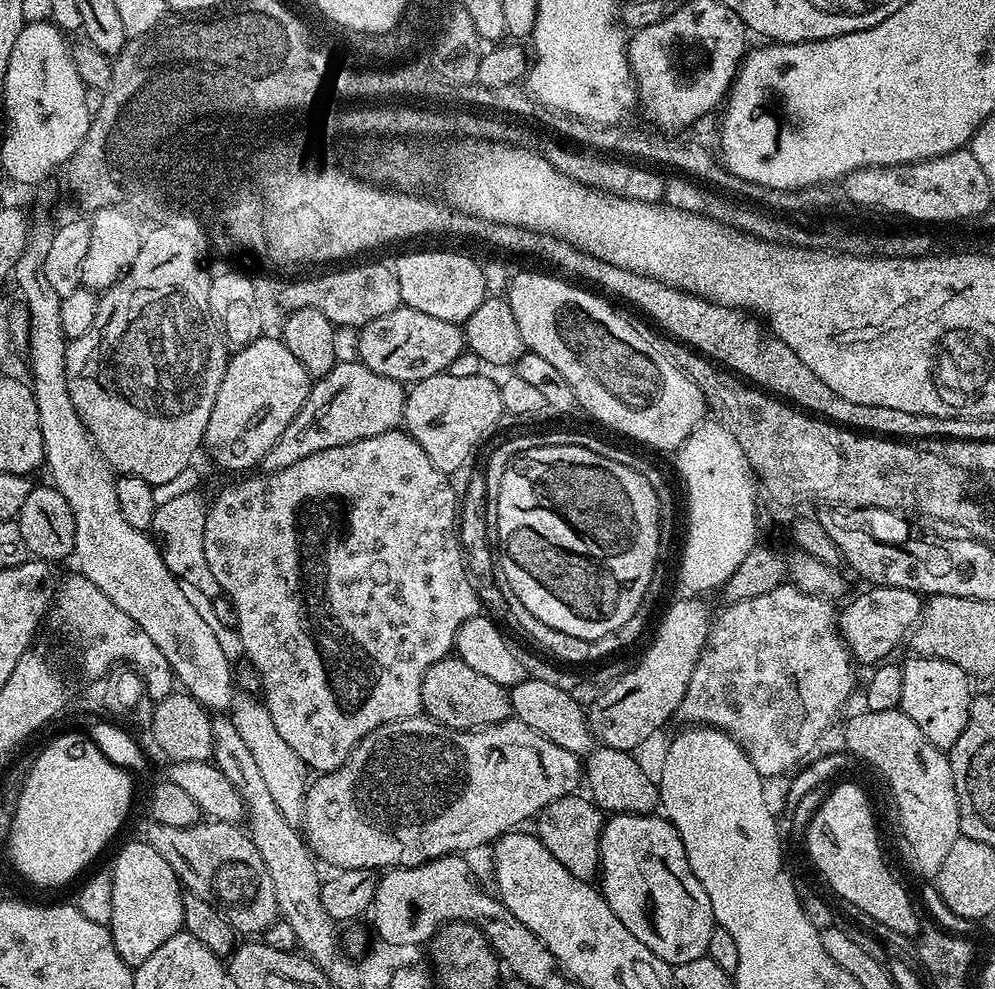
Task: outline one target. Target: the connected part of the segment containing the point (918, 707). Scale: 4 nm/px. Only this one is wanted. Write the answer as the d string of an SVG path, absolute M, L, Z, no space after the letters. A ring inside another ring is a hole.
M913 655L912 660L903 661L902 667L902 702L899 711L905 712L926 734L926 738L935 748L951 750L954 742L966 730L968 711L974 699L974 691L970 685L970 677L954 662L942 662L938 658L926 658Z

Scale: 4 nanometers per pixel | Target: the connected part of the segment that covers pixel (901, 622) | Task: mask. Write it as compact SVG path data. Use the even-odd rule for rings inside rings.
M872 586L861 596L856 596L838 612L838 627L840 636L848 645L855 663L863 666L875 666L887 661L888 656L900 643L905 643L906 637L920 620L922 597L918 592L902 590L894 586Z

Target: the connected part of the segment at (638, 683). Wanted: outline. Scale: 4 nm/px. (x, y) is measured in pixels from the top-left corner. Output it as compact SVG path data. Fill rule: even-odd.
M688 599L692 600L676 600L669 606L644 657L587 709L589 729L596 734L604 732L603 747L632 752L639 744L646 743L671 716L677 715L690 686L690 674L694 674L694 666L710 631L708 608L700 601L703 599Z

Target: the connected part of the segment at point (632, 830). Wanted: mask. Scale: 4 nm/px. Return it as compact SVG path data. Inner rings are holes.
M621 812L609 815L605 819L604 828L600 832L598 887L604 893L604 901L608 903L610 910L614 910L614 914L618 914L618 922L622 922L622 926L626 926L626 930L630 930L630 934L634 934L634 938L638 938L638 942L642 942L642 946L646 946L654 954L658 954L658 958L662 958L668 964L675 966L686 962L694 962L698 958L708 955L710 934L714 927L710 898L706 898L706 890L702 890L702 882L698 882L698 878L692 872L690 862L686 858L686 846L682 846L682 838L678 834L678 830L663 815L645 814L643 812Z

